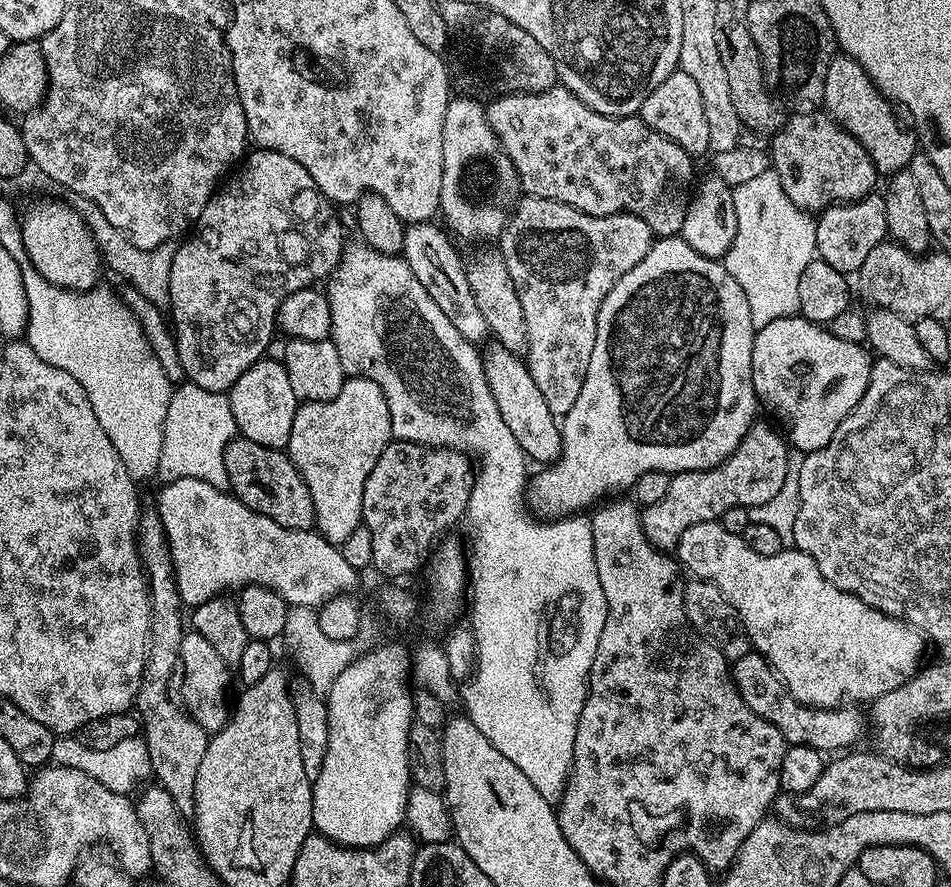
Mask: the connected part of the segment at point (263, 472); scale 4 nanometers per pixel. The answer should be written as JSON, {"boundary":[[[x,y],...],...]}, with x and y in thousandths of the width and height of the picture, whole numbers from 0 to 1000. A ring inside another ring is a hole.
{"boundary":[[[249,494],[238,503],[236,520],[240,550],[248,563],[263,570],[263,575],[305,598],[325,598],[331,592],[330,566],[326,566],[326,552],[315,531],[308,525],[302,508]]]}

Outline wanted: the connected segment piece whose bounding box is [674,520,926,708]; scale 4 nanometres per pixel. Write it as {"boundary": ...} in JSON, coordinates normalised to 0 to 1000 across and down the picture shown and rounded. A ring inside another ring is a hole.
{"boundary":[[[748,586],[726,593],[711,612],[709,627],[722,644],[723,640],[728,644],[731,653],[744,654],[759,665],[763,679],[772,683],[778,708],[791,725],[788,727],[807,744],[839,791],[854,798],[904,796],[907,789],[922,789],[927,782],[948,773],[968,752],[967,738],[974,727],[973,718],[952,699],[924,690],[898,670],[881,665],[881,661],[877,661],[877,656],[873,656],[864,643],[860,643],[852,625],[825,620],[798,627],[794,620],[789,620],[789,616],[784,616],[781,604],[768,602],[756,589]]]}

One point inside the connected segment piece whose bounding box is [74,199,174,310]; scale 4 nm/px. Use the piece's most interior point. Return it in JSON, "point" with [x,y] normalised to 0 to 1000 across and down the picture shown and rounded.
{"point":[156,307]}

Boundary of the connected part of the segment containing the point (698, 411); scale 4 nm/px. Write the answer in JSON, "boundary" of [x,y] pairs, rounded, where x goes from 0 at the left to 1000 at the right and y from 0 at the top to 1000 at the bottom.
{"boundary":[[[718,265],[691,269],[679,286],[679,291],[675,291],[675,295],[671,295],[671,300],[667,300],[662,309],[654,309],[654,313],[646,318],[641,331],[637,331],[637,336],[631,343],[627,360],[625,399],[620,399],[620,417],[616,417],[616,431],[612,431],[612,444],[608,444],[604,458],[599,458],[599,467],[591,470],[589,484],[591,507],[585,522],[569,526],[568,533],[565,537],[563,533],[556,540],[553,551],[556,572],[570,584],[610,579],[630,569],[636,561],[659,556],[666,543],[683,530],[696,530],[708,534],[737,532],[755,525],[760,519],[768,516],[768,512],[776,507],[780,494],[787,487],[787,481],[796,472],[797,452],[791,434],[791,387],[794,380],[795,371],[789,363],[789,344],[784,342],[784,331],[780,331],[780,322],[772,318],[772,313],[763,306],[758,294],[748,293],[734,286],[730,277],[719,272]]]}

